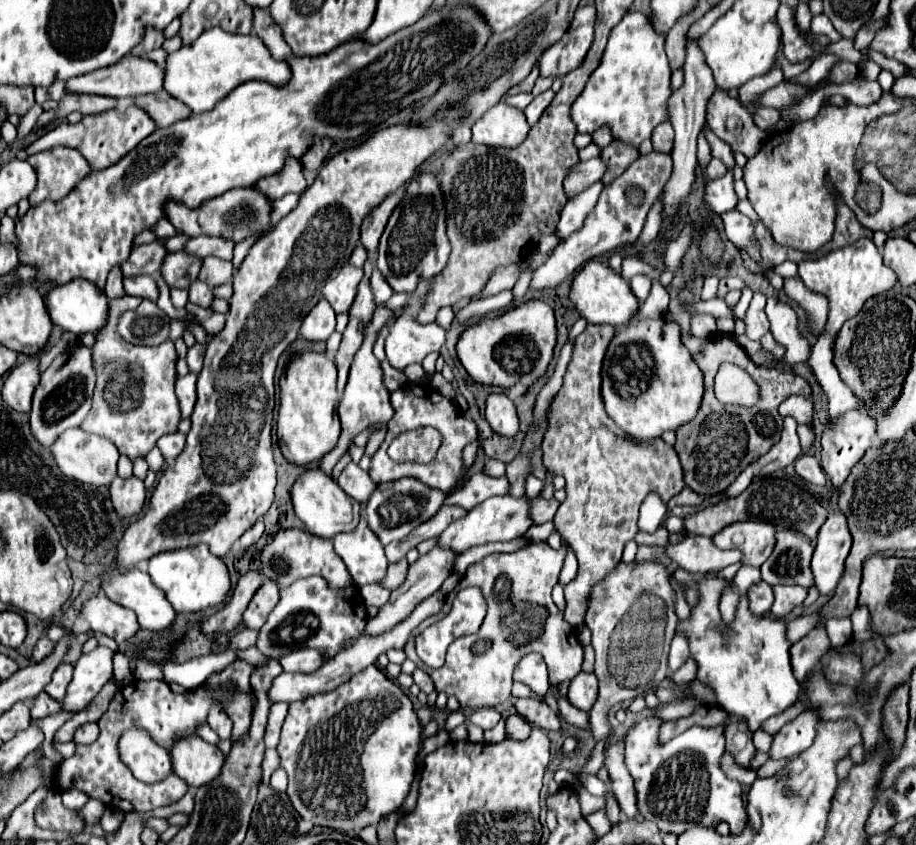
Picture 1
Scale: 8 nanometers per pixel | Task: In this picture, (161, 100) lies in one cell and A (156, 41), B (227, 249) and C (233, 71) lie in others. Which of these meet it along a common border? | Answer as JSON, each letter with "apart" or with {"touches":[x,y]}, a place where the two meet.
{"A":"apart","B":"apart","C":{"touches":[177,99]}}

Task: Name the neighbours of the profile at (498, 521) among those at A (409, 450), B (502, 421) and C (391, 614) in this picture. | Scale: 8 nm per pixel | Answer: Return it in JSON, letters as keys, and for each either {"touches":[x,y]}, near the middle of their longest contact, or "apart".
{"A":"apart","B":"apart","C":{"touches":[448,548]}}

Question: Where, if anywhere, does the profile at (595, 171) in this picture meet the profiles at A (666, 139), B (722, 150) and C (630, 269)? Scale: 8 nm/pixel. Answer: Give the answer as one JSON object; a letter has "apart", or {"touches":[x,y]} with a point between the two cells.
{"A":"apart","B":"apart","C":"apart"}

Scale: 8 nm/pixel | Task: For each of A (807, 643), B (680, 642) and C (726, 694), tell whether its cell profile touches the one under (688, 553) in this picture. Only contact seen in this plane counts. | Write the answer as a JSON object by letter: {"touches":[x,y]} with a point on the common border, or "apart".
{"A":"apart","B":"apart","C":{"touches":[710,571]}}

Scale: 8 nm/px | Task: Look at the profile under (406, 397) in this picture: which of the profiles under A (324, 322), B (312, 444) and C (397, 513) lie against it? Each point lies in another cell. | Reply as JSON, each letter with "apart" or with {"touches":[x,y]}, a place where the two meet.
{"A":"apart","B":"apart","C":{"touches":[417,479]}}

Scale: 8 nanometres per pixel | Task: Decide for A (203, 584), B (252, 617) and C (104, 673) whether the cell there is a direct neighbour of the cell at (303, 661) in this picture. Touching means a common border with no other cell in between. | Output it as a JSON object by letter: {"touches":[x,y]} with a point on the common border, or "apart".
{"A":"apart","B":"apart","C":"apart"}

